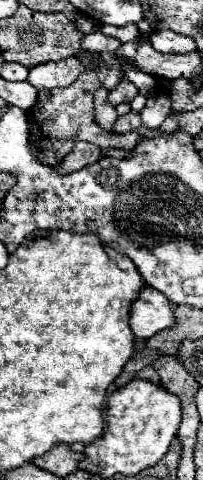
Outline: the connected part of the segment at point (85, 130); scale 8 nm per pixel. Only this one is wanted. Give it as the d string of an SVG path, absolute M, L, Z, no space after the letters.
M87 70L71 86L67 86L63 90L51 90L47 102L37 102L31 110L27 110L27 118L29 118L29 124L31 124L31 128L29 128L29 132L31 132L31 148L35 150L37 158L43 164L55 166L59 160L63 160L63 156L67 156L67 152L71 152L73 144L79 142L79 140L97 144L101 148L101 154L107 156L107 152L113 150L113 148L129 152L143 138L137 128L133 128L127 134L113 134L113 132L101 130L101 126L95 124L93 94L95 94L97 88L101 88L101 82L99 82L97 74Z

